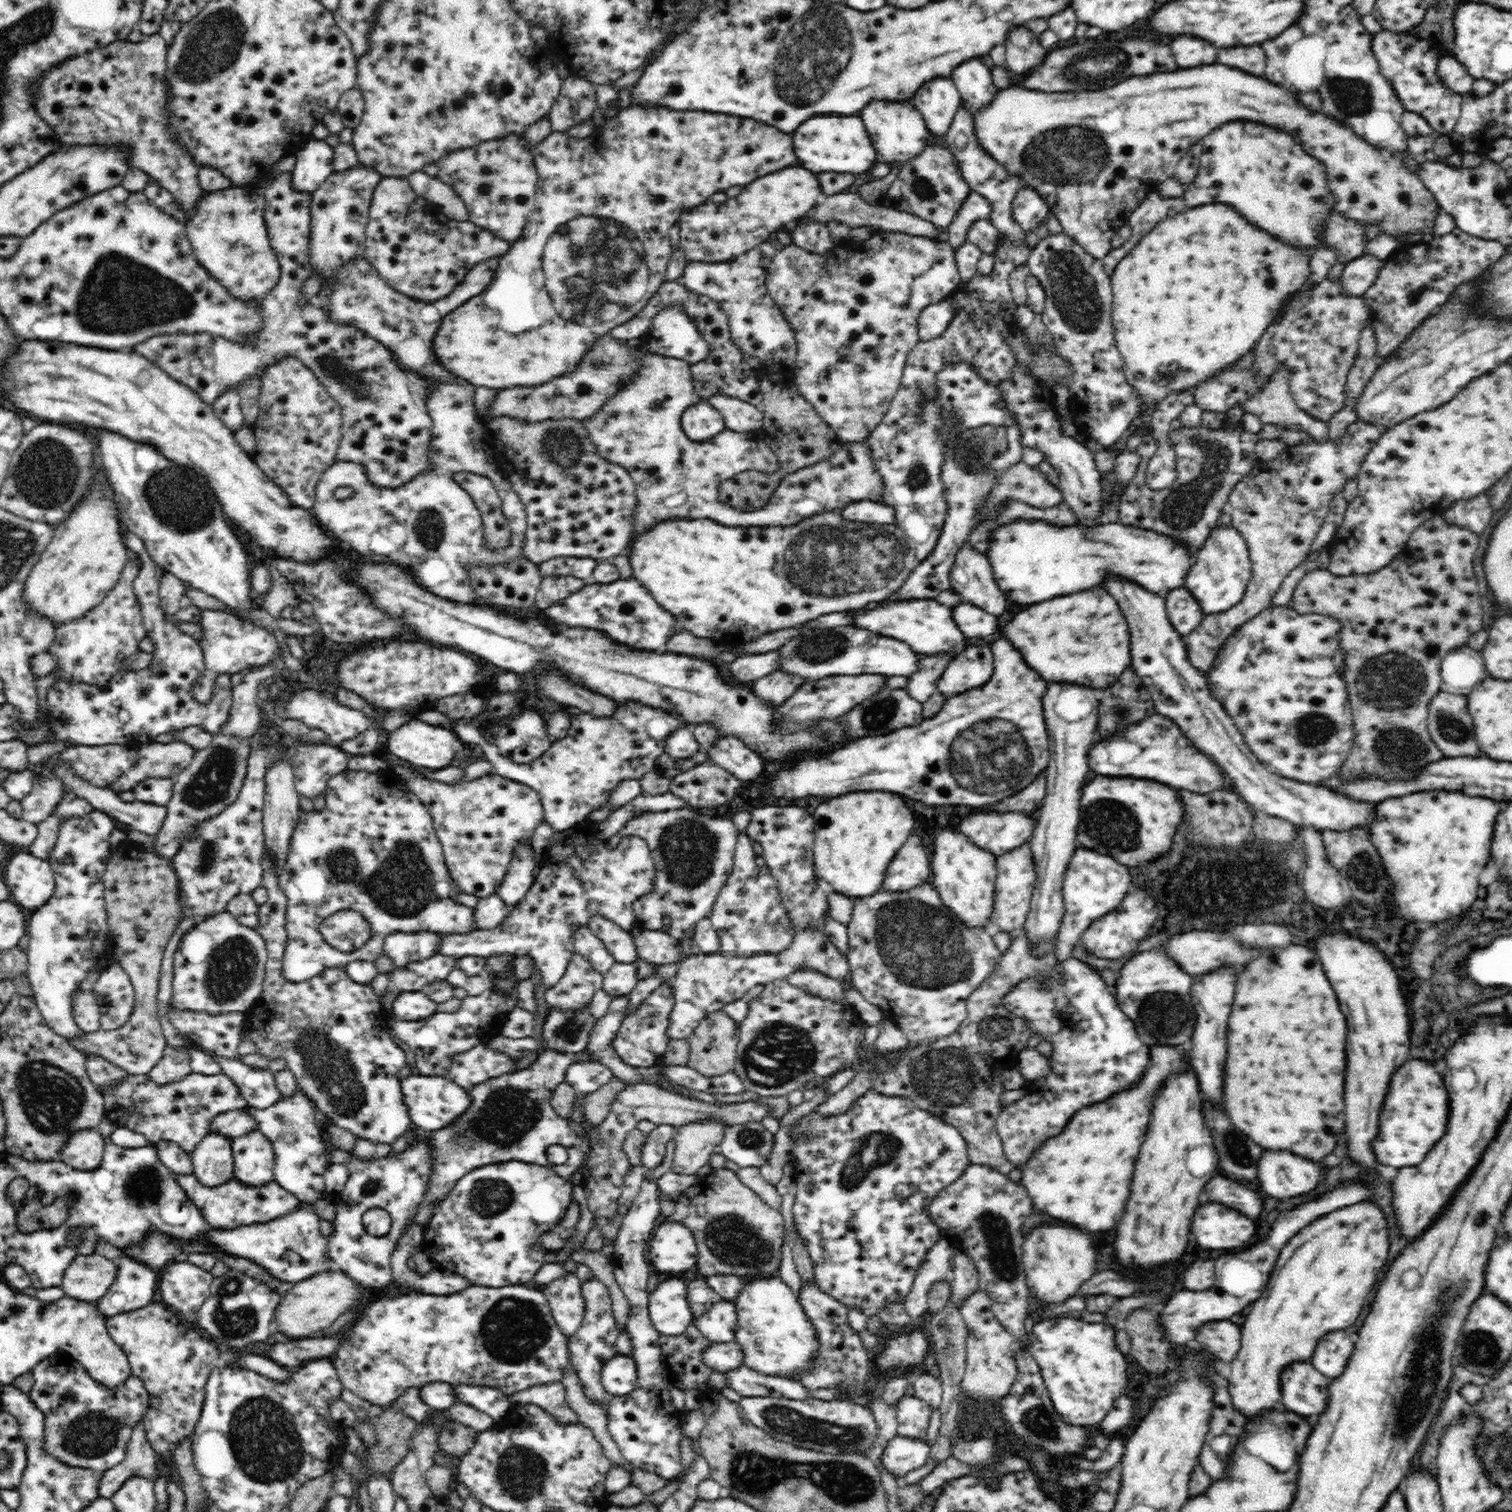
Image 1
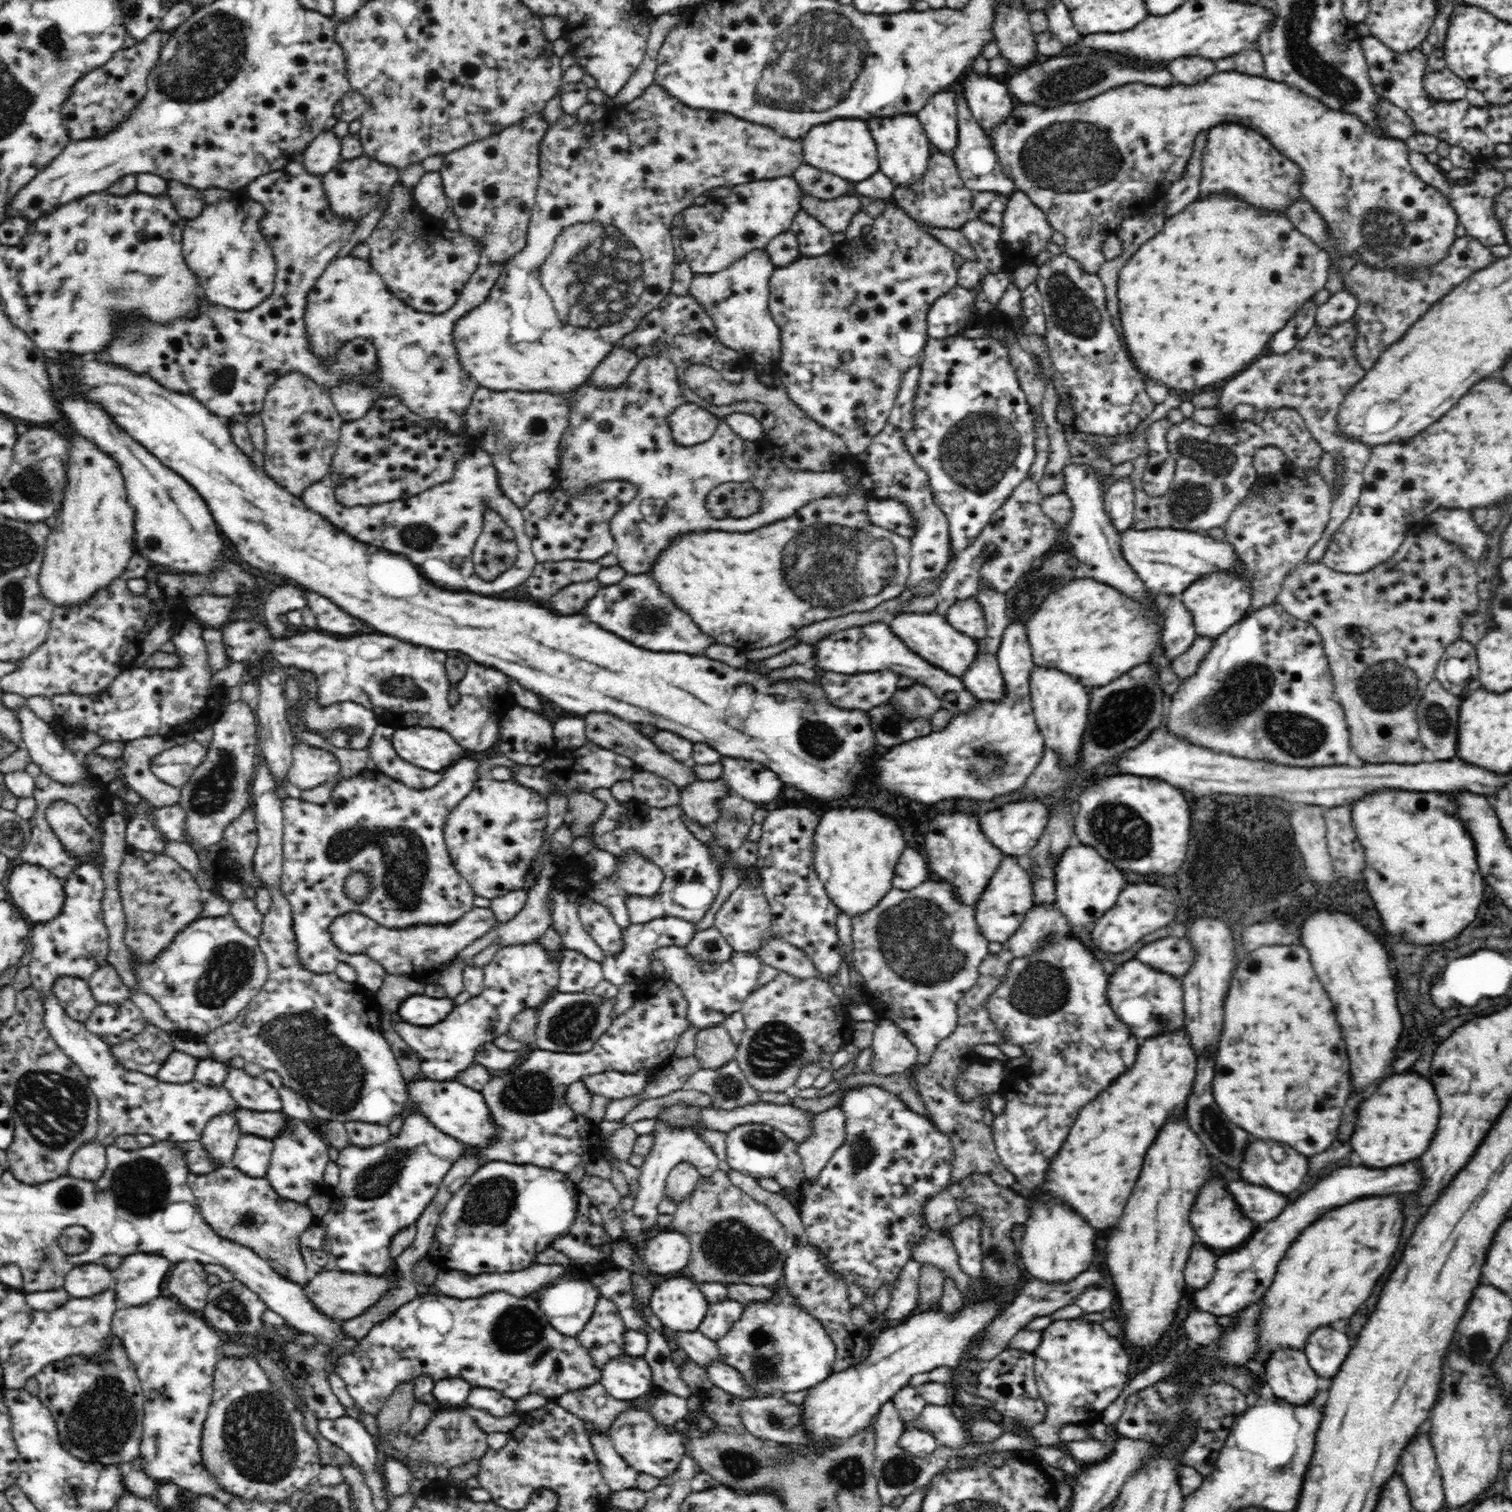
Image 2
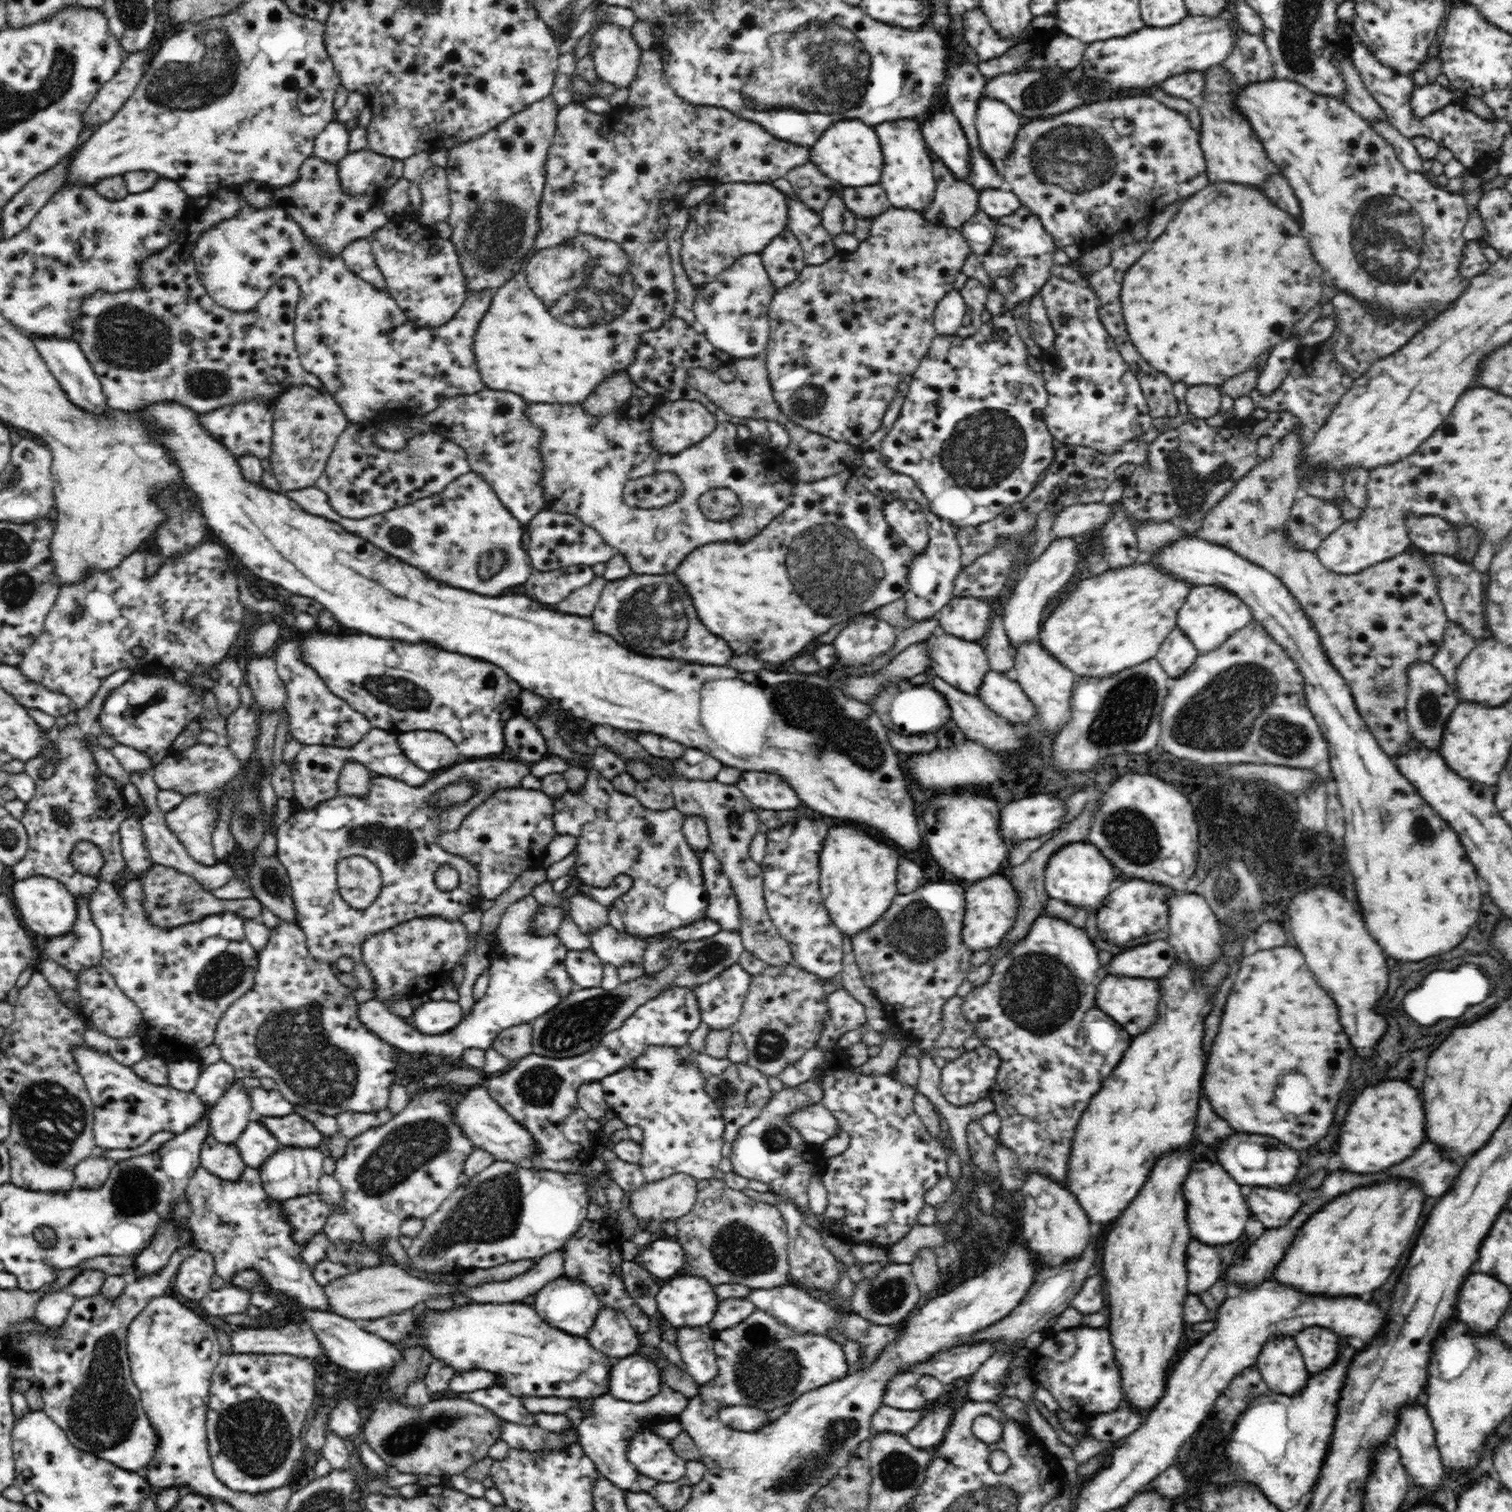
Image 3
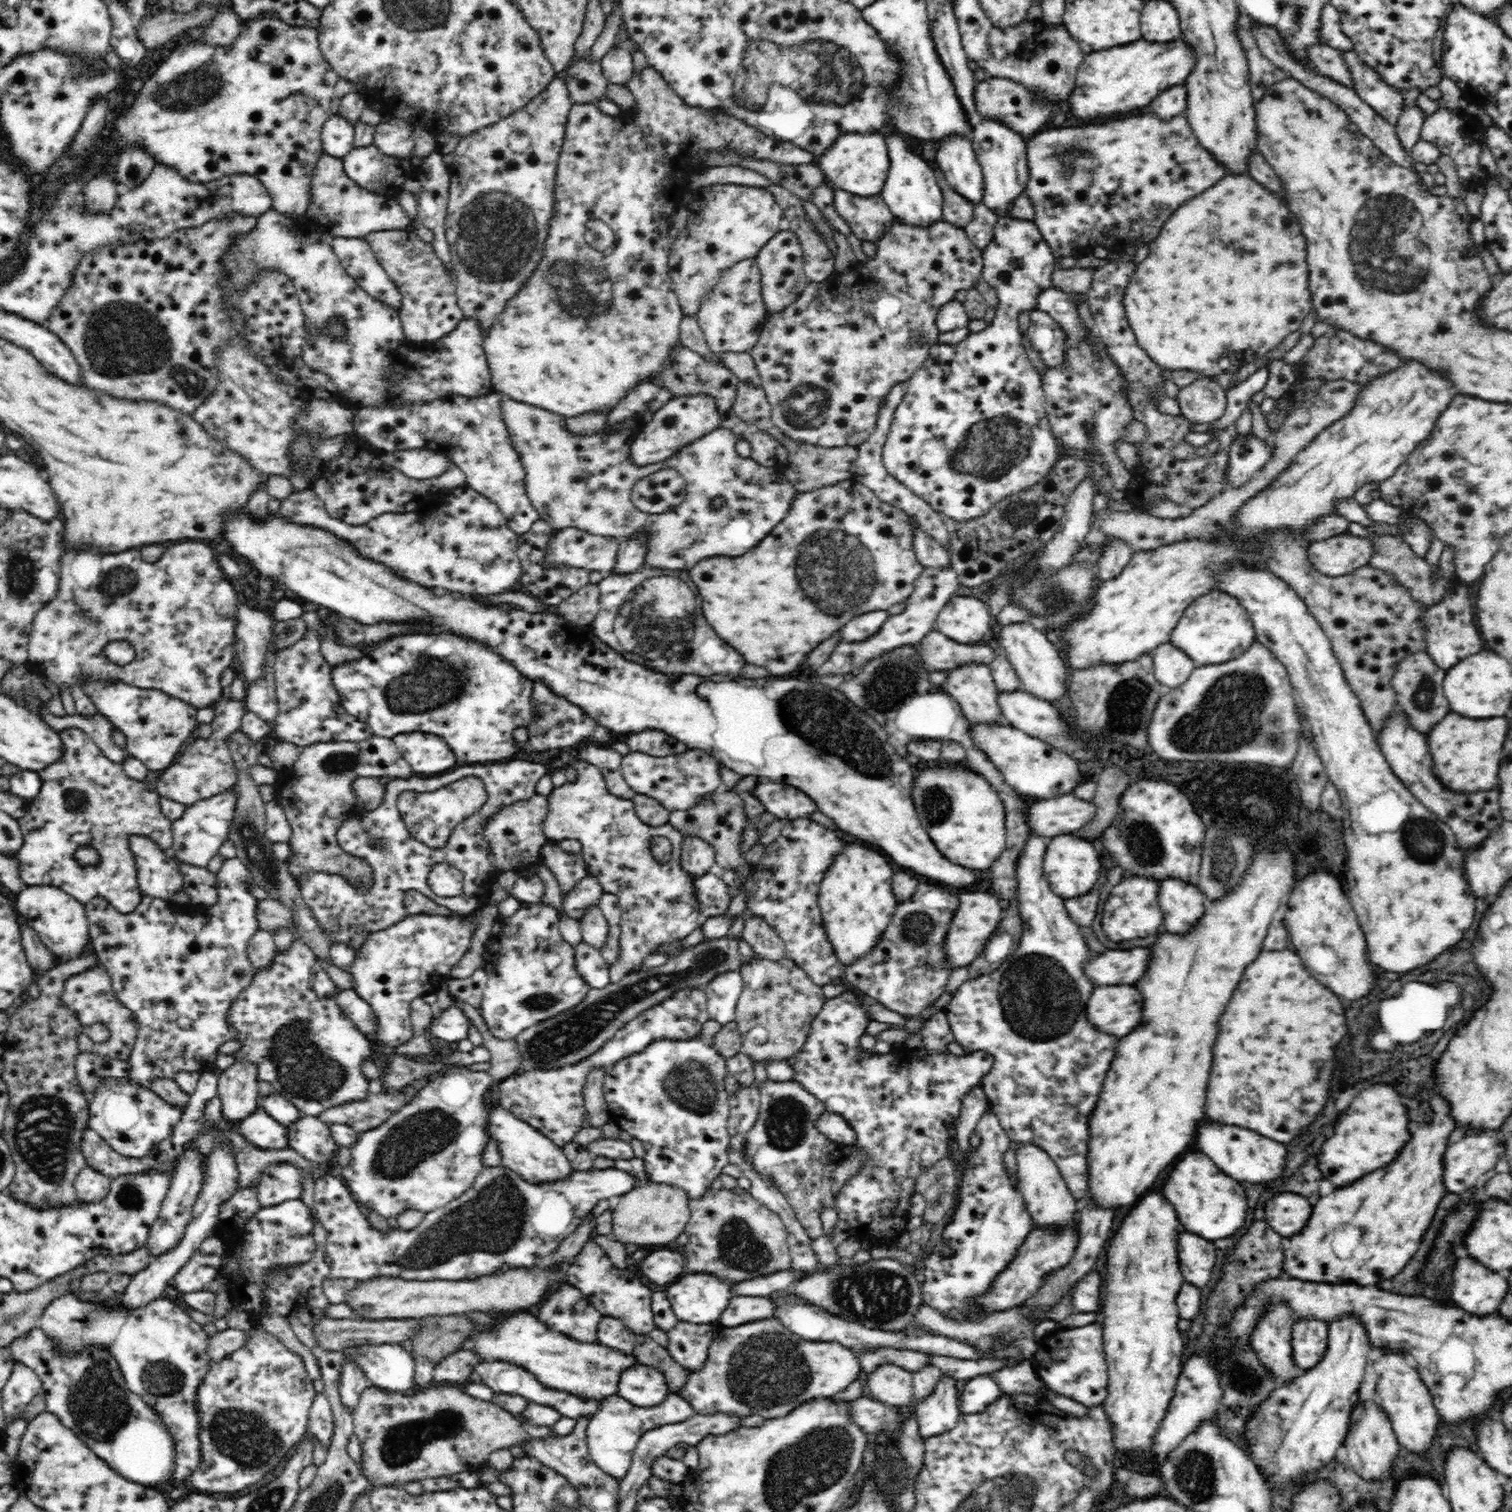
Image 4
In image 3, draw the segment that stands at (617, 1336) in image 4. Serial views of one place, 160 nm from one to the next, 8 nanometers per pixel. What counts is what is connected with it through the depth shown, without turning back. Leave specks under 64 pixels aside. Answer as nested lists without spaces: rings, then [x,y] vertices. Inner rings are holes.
[[[603,1306],[586,1337],[596,1350],[614,1360],[637,1354],[641,1338],[622,1312]]]

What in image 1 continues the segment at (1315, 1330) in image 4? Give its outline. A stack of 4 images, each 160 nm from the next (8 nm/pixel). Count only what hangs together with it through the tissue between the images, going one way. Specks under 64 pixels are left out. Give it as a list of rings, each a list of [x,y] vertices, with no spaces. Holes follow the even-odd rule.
[[[1340,1330],[1326,1334],[1326,1338],[1322,1338],[1314,1350],[1314,1368],[1330,1379],[1340,1376],[1354,1352],[1354,1341],[1352,1336]]]

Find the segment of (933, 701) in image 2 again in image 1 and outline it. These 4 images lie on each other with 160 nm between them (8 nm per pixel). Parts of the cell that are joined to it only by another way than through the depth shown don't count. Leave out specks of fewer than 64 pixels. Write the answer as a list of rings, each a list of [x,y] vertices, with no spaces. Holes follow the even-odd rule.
[[[919,655],[919,666],[921,666],[912,676],[907,678],[906,689],[917,699],[919,703],[924,704],[937,690],[937,682],[949,665],[949,658],[946,655],[926,656]]]

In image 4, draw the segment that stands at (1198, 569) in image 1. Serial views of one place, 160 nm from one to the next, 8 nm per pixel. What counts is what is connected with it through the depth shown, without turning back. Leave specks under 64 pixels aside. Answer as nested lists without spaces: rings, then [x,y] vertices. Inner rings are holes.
[[[1216,589],[1190,603],[1168,642],[1186,653],[1195,666],[1201,667],[1234,659],[1255,640],[1255,628],[1248,611],[1235,596]]]

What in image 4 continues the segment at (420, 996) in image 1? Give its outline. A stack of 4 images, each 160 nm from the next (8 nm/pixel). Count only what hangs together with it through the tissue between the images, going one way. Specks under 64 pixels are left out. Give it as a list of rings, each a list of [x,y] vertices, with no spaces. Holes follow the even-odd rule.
[[[452,1005],[433,1017],[428,1033],[432,1037],[438,1036],[446,1042],[458,1043],[468,1038],[471,1026],[471,1020],[464,1014],[462,1009]]]

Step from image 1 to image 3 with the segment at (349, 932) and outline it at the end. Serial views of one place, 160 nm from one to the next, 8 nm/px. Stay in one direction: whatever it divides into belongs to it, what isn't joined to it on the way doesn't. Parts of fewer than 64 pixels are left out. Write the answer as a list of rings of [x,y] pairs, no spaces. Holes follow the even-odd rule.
[[[421,917],[364,939],[361,959],[376,983],[373,998],[389,1008],[392,1002],[442,987],[468,948],[466,928],[458,920]]]

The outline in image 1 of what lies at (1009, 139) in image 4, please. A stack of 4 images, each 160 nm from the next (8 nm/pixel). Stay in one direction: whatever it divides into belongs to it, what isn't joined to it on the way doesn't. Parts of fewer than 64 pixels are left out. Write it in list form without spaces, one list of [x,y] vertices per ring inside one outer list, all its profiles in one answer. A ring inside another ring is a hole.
[[[980,58],[959,64],[953,70],[951,79],[955,82],[964,105],[971,110],[985,107],[1000,90],[992,82],[991,70]]]

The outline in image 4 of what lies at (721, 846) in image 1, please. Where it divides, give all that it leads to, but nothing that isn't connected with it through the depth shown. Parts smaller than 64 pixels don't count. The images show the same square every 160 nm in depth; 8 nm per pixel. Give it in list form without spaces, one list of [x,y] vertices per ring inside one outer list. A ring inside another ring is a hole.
[[[580,759],[574,763],[578,771],[578,779],[565,786],[555,788],[547,797],[549,810],[546,819],[542,822],[543,831],[548,840],[560,842],[562,840],[578,840],[582,844],[579,855],[582,857],[589,874],[595,877],[602,885],[603,892],[616,894],[621,909],[621,922],[618,925],[619,954],[614,964],[609,965],[610,982],[616,984],[626,975],[641,970],[641,964],[649,954],[659,952],[662,945],[681,941],[692,934],[702,922],[701,911],[698,907],[697,897],[694,894],[694,878],[681,865],[681,849],[684,837],[680,831],[675,830],[670,823],[662,826],[648,826],[638,819],[635,805],[632,800],[617,798],[607,790],[606,782],[601,771]],[[662,836],[672,842],[674,852],[672,858],[665,863],[659,863],[650,855],[652,838]]]

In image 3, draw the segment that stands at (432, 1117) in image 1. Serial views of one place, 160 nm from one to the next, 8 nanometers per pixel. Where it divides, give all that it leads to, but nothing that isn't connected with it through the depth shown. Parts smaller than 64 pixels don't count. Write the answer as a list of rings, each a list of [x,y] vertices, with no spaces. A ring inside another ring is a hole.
[[[474,1088],[456,1104],[454,1112],[455,1124],[463,1130],[463,1133],[474,1143],[478,1149],[493,1154],[496,1161],[511,1162],[521,1167],[533,1168],[533,1160],[539,1159],[543,1152],[539,1150],[534,1137],[516,1122],[491,1096],[487,1089]]]

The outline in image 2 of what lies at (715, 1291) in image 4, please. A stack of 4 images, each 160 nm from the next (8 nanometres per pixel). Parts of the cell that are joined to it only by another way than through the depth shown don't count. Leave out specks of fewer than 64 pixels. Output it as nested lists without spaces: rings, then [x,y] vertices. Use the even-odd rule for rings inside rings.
[[[692,1278],[658,1279],[649,1305],[663,1328],[679,1333],[698,1331],[710,1308],[706,1295]]]

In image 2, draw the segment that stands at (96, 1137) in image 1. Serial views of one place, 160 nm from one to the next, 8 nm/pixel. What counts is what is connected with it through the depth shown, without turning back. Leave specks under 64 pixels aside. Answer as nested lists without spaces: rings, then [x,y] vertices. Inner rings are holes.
[[[96,1138],[75,1150],[69,1162],[70,1176],[87,1181],[97,1181],[106,1170],[107,1152]]]

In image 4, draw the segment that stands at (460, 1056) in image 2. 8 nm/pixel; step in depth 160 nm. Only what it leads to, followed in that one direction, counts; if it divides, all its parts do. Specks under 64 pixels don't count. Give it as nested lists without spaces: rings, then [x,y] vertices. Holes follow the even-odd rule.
[[[524,903],[514,916],[500,917],[500,931],[496,935],[490,934],[485,946],[486,954],[483,954],[483,969],[488,980],[479,1012],[494,1038],[515,1040],[523,1030],[578,1006],[592,989],[577,973],[575,946],[560,935],[559,917],[560,913],[549,904]],[[337,988],[336,1003],[341,1007],[341,1013],[349,1018],[365,1035],[376,1032],[376,1017],[372,1007],[365,1003],[354,989]]]

